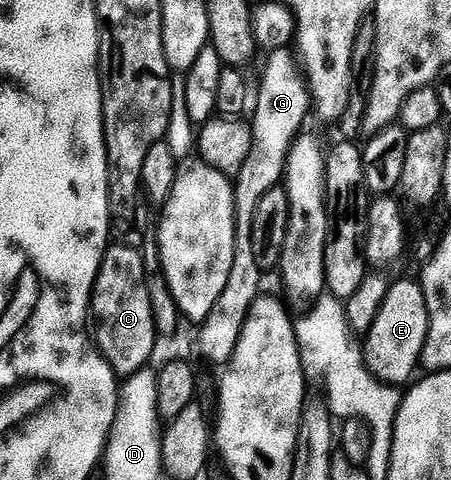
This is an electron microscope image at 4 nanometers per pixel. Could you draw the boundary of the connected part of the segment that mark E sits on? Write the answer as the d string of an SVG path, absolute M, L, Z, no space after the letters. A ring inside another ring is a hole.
M392 282L376 313L376 319L371 327L366 328L367 340L361 343L363 361L368 370L383 383L402 385L401 383L408 382L407 384L410 384L416 378L415 370L420 370L423 346L428 333L429 313L422 286L418 282Z

